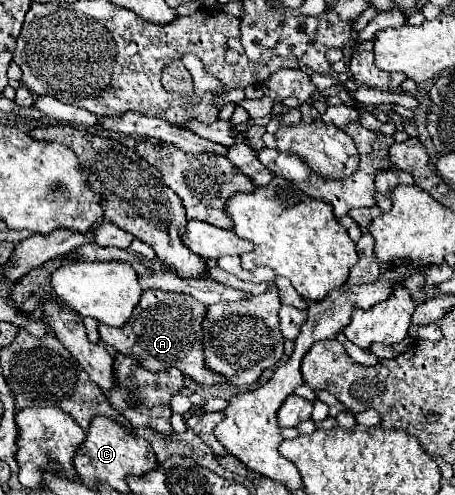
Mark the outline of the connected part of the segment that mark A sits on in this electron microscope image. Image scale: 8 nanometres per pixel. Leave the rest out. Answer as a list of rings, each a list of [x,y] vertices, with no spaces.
[[[144,290],[138,306],[134,308],[130,320],[122,328],[98,326],[100,338],[116,348],[118,352],[136,358],[146,370],[160,372],[170,366],[178,368],[184,376],[192,378],[198,384],[220,384],[222,376],[210,372],[204,366],[202,352],[202,318],[206,306],[196,302],[188,294],[172,294],[162,290]]]

